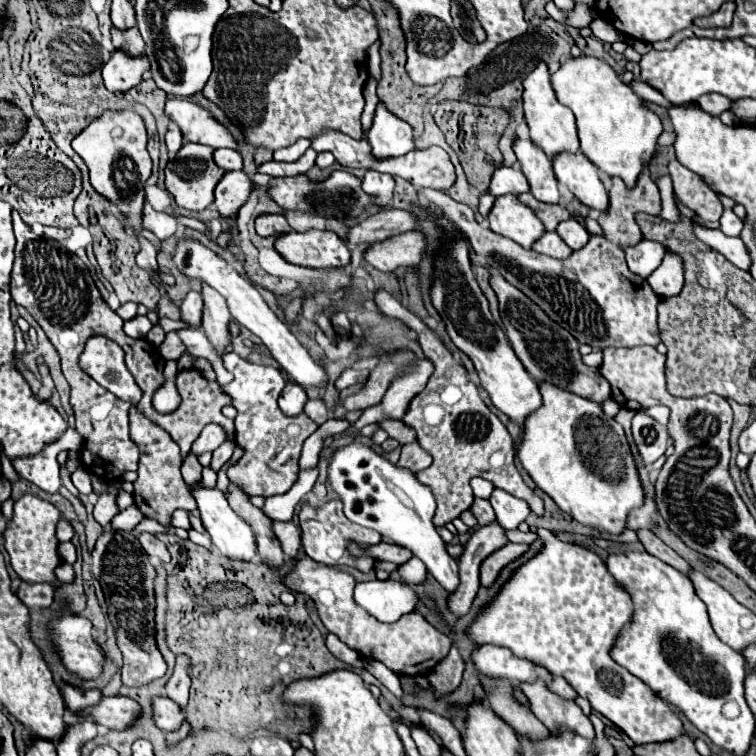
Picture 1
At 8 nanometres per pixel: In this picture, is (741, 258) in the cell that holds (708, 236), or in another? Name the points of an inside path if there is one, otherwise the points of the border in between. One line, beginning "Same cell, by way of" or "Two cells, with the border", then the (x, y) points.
Same cell, by way of (726, 244)

